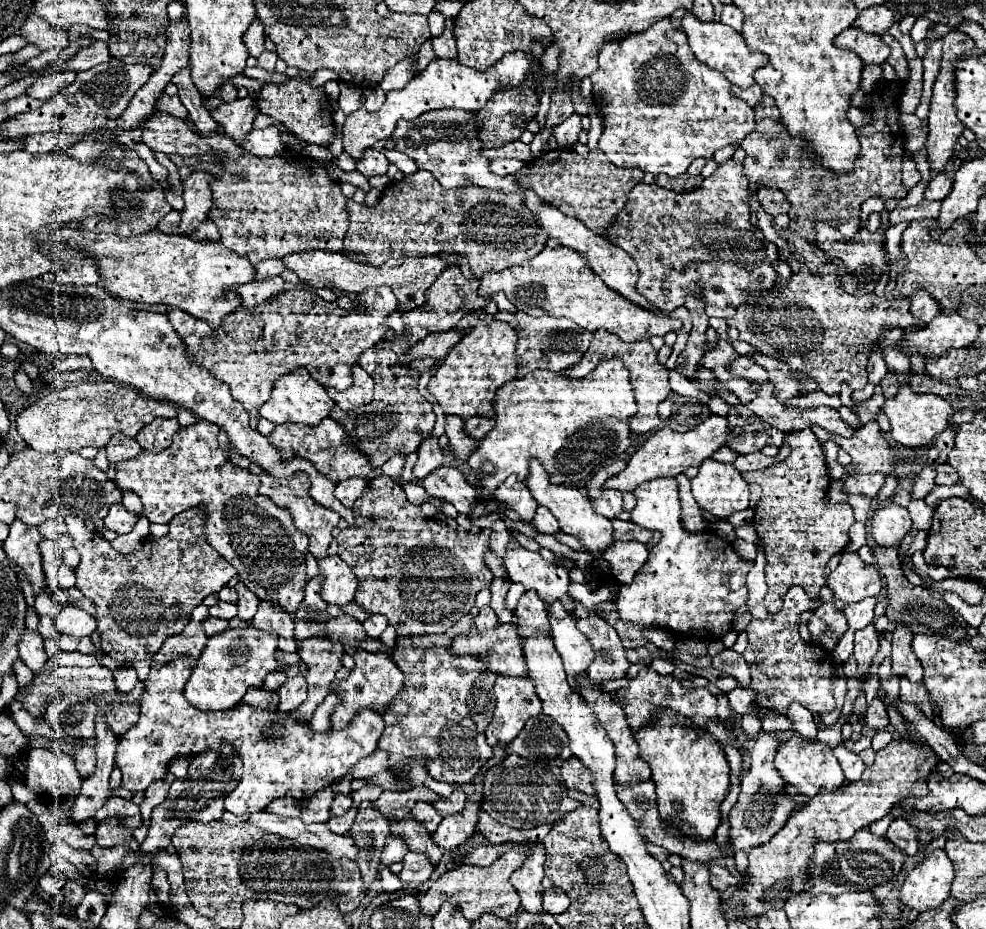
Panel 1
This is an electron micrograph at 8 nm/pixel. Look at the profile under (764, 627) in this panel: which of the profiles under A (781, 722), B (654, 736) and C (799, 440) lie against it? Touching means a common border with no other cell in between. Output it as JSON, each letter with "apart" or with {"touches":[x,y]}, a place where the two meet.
{"A":{"touches":[775,711]},"B":"apart","C":{"touches":[788,590]}}

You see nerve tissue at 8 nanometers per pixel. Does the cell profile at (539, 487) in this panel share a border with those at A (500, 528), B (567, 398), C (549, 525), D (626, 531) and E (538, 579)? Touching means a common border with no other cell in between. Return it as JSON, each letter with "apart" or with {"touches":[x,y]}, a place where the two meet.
{"A":"apart","B":{"touches":[547,474]},"C":{"touches":[552,514]},"D":{"touches":[612,531]},"E":"apart"}

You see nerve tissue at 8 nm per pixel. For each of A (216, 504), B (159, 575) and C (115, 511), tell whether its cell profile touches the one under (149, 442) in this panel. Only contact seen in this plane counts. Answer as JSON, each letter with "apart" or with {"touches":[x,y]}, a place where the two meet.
{"A":{"touches":[165,448]},"B":"apart","C":"apart"}

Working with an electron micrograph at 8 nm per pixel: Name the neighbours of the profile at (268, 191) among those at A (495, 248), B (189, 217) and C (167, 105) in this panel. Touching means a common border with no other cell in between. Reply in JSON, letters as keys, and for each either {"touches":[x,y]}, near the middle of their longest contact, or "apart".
{"A":{"touches":[347,226]},"B":{"touches":[211,197]},"C":{"touches":[170,114]}}

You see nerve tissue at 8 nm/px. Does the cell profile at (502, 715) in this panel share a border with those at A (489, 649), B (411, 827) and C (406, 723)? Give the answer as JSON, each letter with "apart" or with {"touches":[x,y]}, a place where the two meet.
{"A":{"touches":[512,676]},"B":"apart","C":{"touches":[487,742]}}

